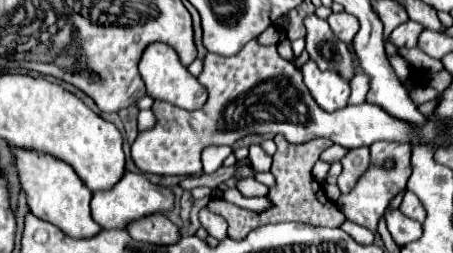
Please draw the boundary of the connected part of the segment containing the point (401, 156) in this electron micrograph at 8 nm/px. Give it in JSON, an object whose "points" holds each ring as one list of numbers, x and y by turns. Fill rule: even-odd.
{"points":[[372,143,370,155,372,155,374,167,368,169,368,171,362,175,362,179,356,183,356,187,354,187,350,193,342,195,342,197,336,201,336,205,340,207,340,211,342,211,350,221,354,221,354,223,370,229,372,233,376,233,378,221,380,221,380,217,384,215,384,211,386,211,386,207,390,205,390,201,392,201,398,193,406,191,406,183,408,183,408,177,410,177,412,173,410,161,411,146,402,143],[390,157,396,161,396,167,388,171,388,169,382,167,382,163,384,163,386,159,390,159]]}

